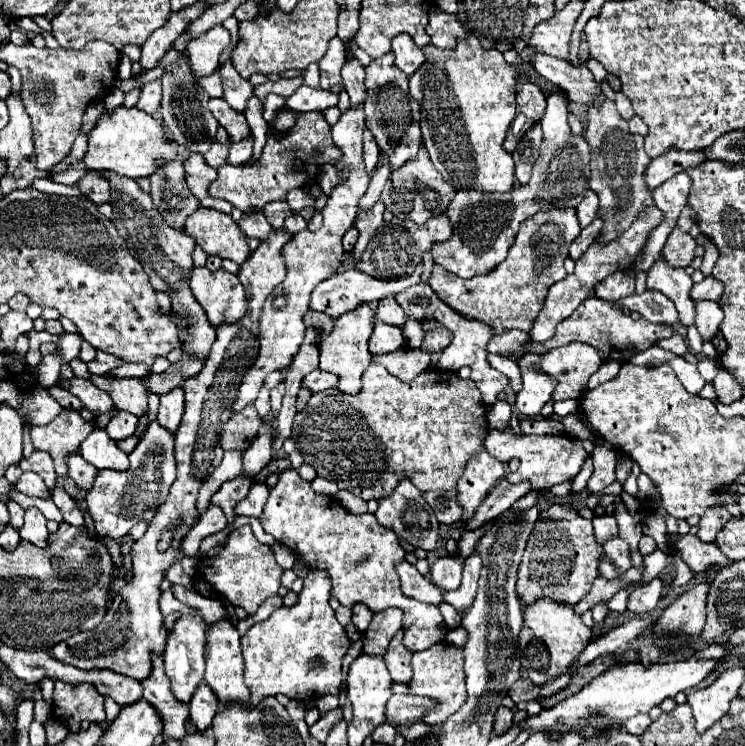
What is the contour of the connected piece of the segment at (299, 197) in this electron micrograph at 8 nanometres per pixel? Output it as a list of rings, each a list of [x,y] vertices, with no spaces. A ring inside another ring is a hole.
[[[292,189],[292,191],[288,193],[286,201],[288,201],[288,205],[292,207],[292,211],[296,211],[296,213],[300,213],[304,207],[310,207],[310,205],[312,205],[312,199],[304,193],[304,189]]]

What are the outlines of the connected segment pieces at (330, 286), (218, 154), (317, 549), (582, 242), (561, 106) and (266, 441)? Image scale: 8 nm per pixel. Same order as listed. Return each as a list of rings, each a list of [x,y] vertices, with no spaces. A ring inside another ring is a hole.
[[[422,263],[416,265],[416,271],[410,275],[410,277],[400,277],[400,279],[376,279],[376,277],[370,277],[358,269],[346,269],[346,271],[340,271],[338,275],[318,283],[318,287],[314,289],[312,293],[312,299],[310,299],[310,309],[314,311],[322,311],[330,317],[338,317],[342,313],[348,313],[350,309],[354,309],[358,303],[362,301],[376,301],[384,295],[396,295],[404,289],[408,289],[410,285],[416,285],[422,277]]]
[[[228,139],[226,143],[218,143],[218,141],[214,141],[214,145],[210,147],[210,151],[204,155],[204,157],[206,157],[206,163],[212,165],[214,169],[218,169],[220,165],[226,163],[230,147],[232,147],[232,141],[230,141],[230,139]]]
[[[286,469],[280,473],[278,483],[270,487],[270,497],[260,515],[260,523],[268,535],[290,547],[304,563],[330,573],[332,595],[340,605],[352,607],[354,603],[364,603],[372,611],[400,607],[404,611],[404,641],[410,651],[424,651],[444,639],[440,609],[402,595],[394,567],[404,559],[404,549],[400,547],[396,533],[382,527],[374,515],[348,513],[336,497],[314,493],[310,481],[302,479],[296,469]]]
[[[596,217],[588,227],[582,229],[582,233],[578,235],[578,239],[570,245],[570,257],[572,257],[574,261],[580,259],[582,253],[596,241],[596,237],[600,235],[600,231],[602,231],[602,219]]]
[[[552,87],[548,95],[548,107],[542,117],[542,131],[544,139],[540,157],[534,163],[532,177],[526,185],[512,187],[512,191],[508,193],[486,193],[466,189],[456,193],[454,201],[448,205],[446,211],[454,225],[454,233],[448,241],[432,245],[434,263],[464,279],[492,271],[492,267],[506,259],[506,251],[514,243],[522,221],[530,219],[540,211],[548,211],[550,207],[576,207],[584,199],[590,177],[590,151],[586,147],[584,137],[570,135],[568,107],[562,99],[560,87]]]
[[[262,425],[252,445],[244,451],[242,475],[248,479],[254,479],[270,459],[272,459],[272,427]]]

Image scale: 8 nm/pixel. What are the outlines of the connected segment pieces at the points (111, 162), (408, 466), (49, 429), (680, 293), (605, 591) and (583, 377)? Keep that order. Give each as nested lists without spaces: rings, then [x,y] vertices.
[[[120,105],[110,113],[102,113],[88,133],[88,149],[82,163],[88,169],[108,169],[124,177],[148,177],[170,159],[174,159],[174,151],[166,143],[158,119],[138,107]]]
[[[370,365],[362,375],[362,389],[354,395],[338,389],[312,393],[304,411],[296,413],[292,427],[292,441],[302,453],[304,461],[340,489],[356,497],[382,499],[394,491],[400,479],[412,479],[422,491],[448,491],[456,487],[468,461],[484,449],[488,435],[488,419],[482,397],[472,379],[460,379],[452,371],[428,369],[410,382],[402,382],[390,375],[382,365]]]
[[[62,411],[54,421],[42,427],[32,427],[32,443],[34,449],[48,451],[54,459],[56,471],[66,471],[66,455],[70,451],[78,451],[80,443],[90,435],[92,425],[86,423],[76,411]]]
[[[660,255],[648,271],[648,289],[660,291],[668,299],[672,299],[680,313],[680,323],[686,327],[694,323],[694,303],[690,299],[690,287],[690,275],[684,269],[666,263],[664,255]]]
[[[596,579],[596,581],[592,583],[592,589],[586,593],[586,597],[584,597],[578,605],[574,605],[574,611],[576,611],[578,615],[582,615],[584,611],[588,611],[590,607],[594,607],[596,603],[600,603],[600,601],[610,601],[612,595],[614,595],[618,589],[626,587],[626,585],[628,585],[628,583],[624,583],[622,579],[612,579],[612,581]]]
[[[572,341],[544,353],[540,367],[558,381],[552,399],[564,401],[582,397],[590,375],[596,373],[602,363],[602,353],[596,347]]]

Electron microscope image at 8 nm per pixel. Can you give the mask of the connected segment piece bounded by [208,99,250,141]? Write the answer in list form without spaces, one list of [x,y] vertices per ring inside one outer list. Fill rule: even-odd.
[[[210,99],[208,107],[212,111],[212,115],[218,119],[218,123],[228,131],[228,137],[232,141],[244,139],[246,135],[250,135],[250,127],[244,119],[244,115],[240,111],[234,111],[224,99]]]

